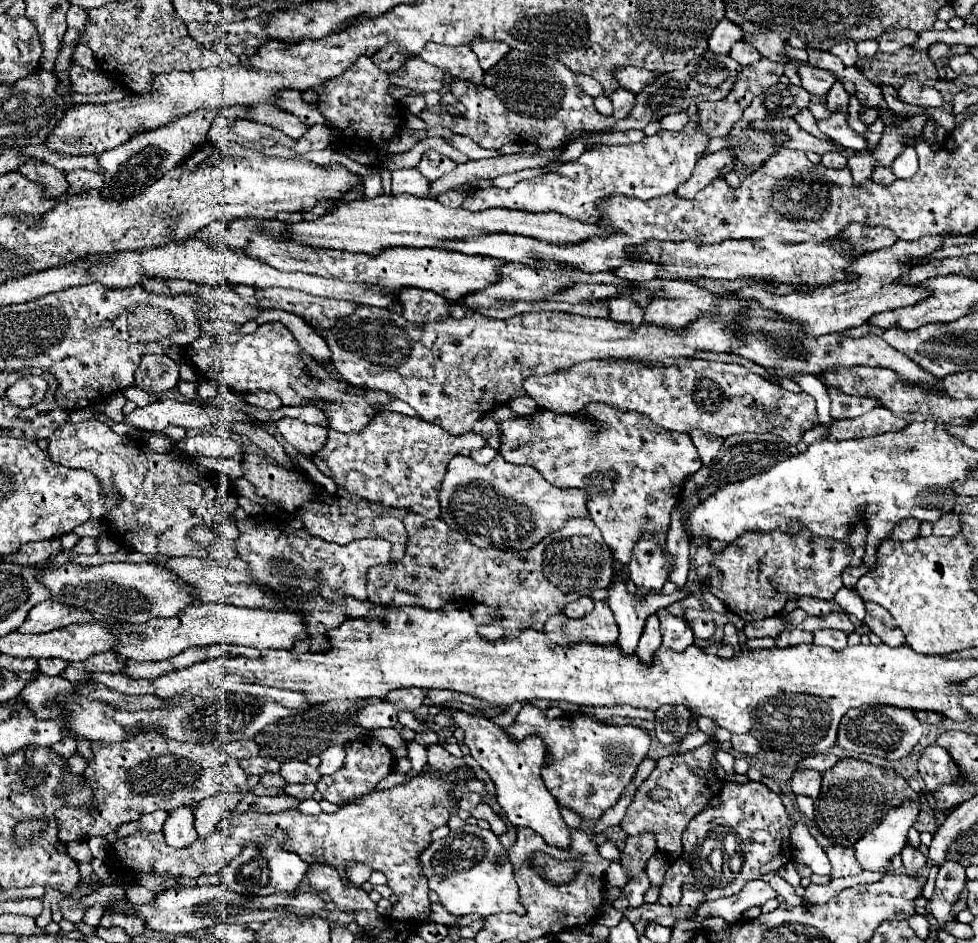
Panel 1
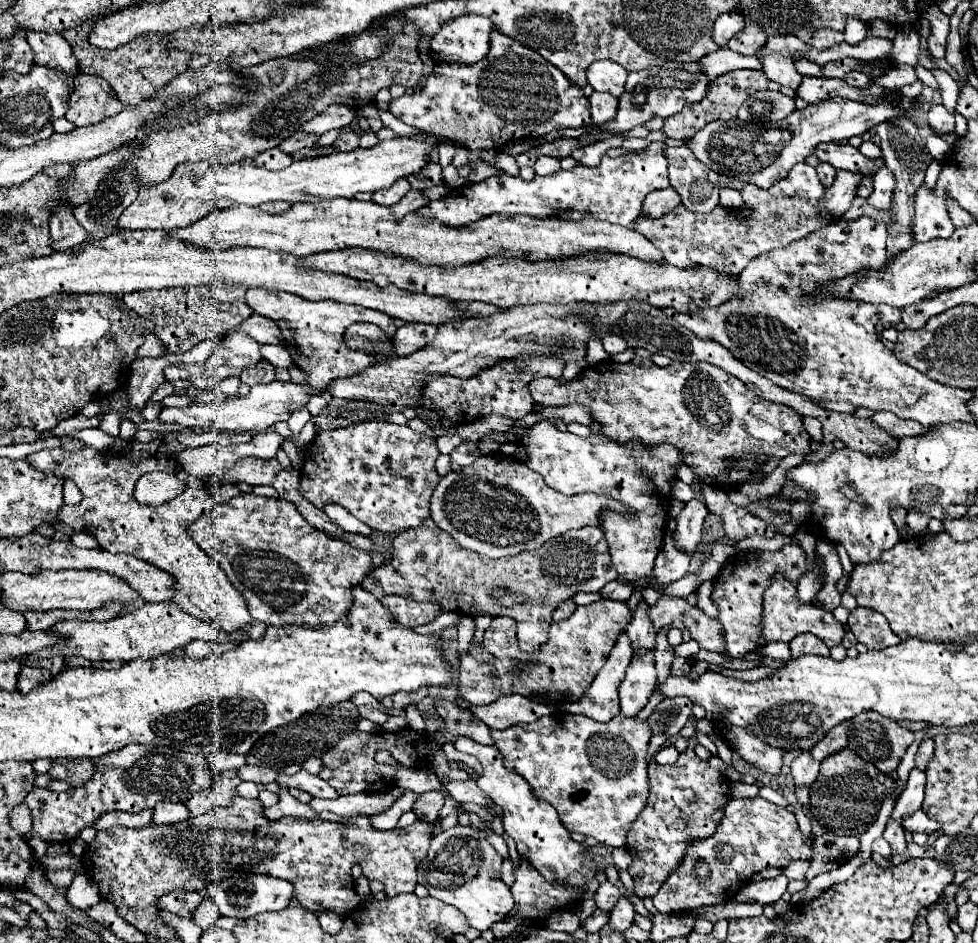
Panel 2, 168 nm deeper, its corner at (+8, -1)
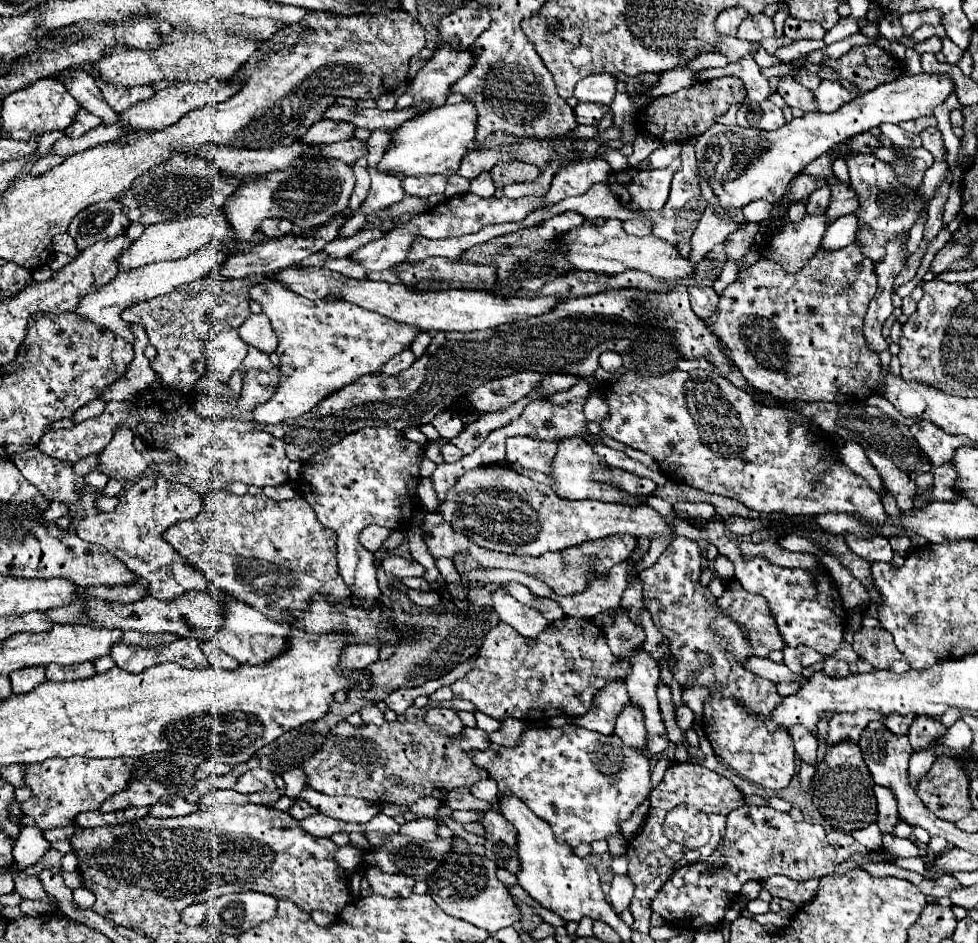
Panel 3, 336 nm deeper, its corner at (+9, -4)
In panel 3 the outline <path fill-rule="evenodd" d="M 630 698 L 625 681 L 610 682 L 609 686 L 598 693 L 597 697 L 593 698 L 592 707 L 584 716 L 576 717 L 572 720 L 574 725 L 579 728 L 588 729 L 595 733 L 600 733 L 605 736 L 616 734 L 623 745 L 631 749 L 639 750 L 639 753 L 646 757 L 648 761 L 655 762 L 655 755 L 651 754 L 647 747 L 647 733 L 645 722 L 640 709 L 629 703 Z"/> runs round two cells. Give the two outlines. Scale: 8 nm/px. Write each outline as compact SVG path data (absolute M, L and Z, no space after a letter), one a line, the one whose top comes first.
M625 681L610 682L609 686L593 698L592 707L584 716L572 720L579 728L605 736L614 734L616 719L624 711L630 698Z
M627 703L624 711L616 719L614 734L620 738L623 745L639 750L639 753L648 761L655 762L656 756L652 755L649 747L647 747L645 722L643 722L642 712L637 706Z

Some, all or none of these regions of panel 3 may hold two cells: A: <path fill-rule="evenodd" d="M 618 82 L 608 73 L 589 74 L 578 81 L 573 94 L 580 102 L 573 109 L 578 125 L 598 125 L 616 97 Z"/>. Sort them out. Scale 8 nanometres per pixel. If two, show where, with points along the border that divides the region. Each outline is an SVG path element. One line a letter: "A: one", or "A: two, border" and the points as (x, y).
A: two, border (580, 103), (589, 101), (608, 107)

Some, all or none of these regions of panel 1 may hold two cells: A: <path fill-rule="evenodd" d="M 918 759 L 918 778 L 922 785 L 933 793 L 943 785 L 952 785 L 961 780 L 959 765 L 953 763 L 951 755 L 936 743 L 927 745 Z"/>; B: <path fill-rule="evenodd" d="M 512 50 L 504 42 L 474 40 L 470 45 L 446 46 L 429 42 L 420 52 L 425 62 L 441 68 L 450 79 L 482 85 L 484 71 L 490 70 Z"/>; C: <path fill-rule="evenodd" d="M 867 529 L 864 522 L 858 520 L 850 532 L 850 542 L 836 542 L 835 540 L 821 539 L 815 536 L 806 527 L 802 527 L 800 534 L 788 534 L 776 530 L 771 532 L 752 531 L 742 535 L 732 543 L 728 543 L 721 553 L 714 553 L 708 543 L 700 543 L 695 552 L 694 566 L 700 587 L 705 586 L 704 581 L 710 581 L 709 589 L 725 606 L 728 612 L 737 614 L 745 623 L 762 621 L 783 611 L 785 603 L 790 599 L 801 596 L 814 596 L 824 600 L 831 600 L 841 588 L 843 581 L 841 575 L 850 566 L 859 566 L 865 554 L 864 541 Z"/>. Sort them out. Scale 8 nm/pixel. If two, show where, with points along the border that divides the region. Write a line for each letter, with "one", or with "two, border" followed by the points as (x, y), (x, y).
A: one
B: two, border (468, 45), (475, 54), (478, 65), (483, 71)
C: one

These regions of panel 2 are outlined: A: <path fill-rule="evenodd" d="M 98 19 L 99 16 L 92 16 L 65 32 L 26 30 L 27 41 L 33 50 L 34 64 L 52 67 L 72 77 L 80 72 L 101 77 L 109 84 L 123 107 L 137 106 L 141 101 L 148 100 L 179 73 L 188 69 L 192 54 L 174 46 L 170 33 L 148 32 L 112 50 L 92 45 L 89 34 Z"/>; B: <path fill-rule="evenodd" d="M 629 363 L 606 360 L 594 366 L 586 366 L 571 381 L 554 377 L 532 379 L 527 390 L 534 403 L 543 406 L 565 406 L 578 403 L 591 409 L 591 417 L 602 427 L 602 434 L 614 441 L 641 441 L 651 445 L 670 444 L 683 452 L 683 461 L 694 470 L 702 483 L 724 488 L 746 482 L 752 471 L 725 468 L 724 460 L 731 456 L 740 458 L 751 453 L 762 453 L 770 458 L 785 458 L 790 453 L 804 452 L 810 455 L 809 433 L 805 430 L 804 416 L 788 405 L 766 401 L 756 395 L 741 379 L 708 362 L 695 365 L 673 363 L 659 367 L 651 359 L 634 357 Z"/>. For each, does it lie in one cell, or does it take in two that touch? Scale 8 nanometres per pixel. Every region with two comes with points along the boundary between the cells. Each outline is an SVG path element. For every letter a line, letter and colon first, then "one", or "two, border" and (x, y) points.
A: two, border (63, 32), (62, 35), (70, 47), (80, 71)
B: one

